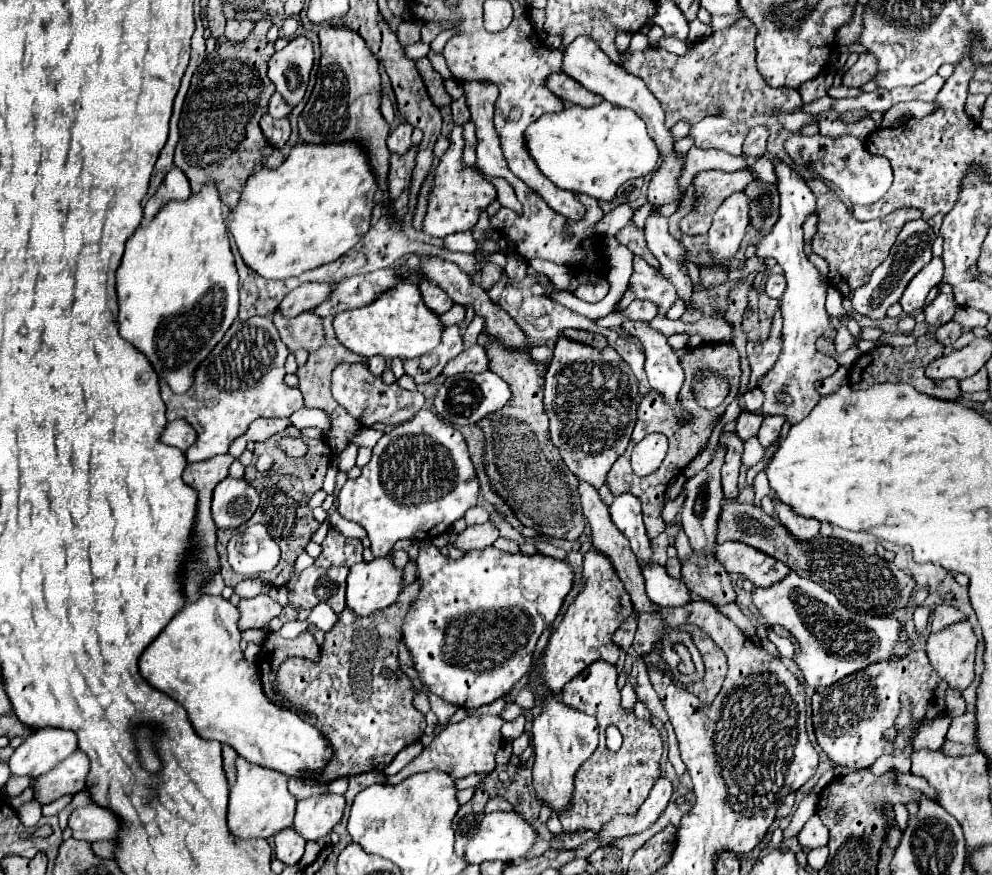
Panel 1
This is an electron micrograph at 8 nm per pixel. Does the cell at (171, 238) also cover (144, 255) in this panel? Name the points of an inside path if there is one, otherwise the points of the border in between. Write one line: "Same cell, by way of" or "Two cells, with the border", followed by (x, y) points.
Same cell, by way of (158, 246)

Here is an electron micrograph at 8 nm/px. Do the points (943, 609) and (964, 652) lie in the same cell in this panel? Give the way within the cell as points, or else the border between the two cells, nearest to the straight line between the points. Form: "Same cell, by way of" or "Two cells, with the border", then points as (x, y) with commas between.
Two cells, with the border (929, 630), (942, 630), (942, 628), (946, 628), (946, 626), (950, 626), (950, 624), (955, 624), (956, 622), (963, 622), (964, 620), (967, 620)

